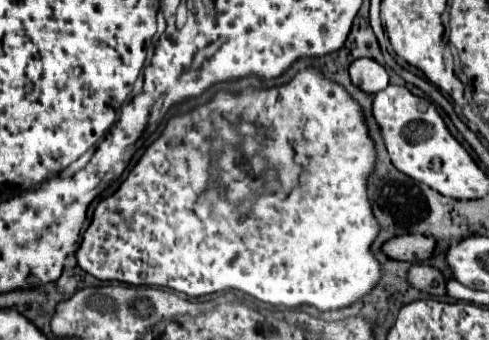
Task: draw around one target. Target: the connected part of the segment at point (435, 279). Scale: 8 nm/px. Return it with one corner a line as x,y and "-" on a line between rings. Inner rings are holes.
414,264
408,272
408,282
428,294
434,296
444,296
446,294
446,278
442,272
434,266
424,266
424,264

